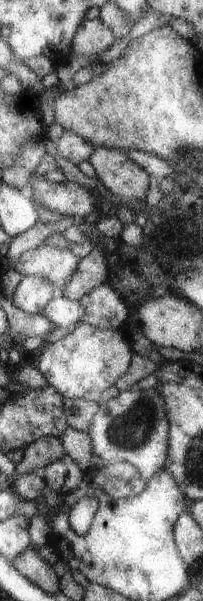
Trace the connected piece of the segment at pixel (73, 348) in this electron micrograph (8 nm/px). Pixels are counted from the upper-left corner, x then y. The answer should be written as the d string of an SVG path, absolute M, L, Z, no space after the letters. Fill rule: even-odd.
M80 323L76 324L71 329L69 334L66 334L60 340L55 342L48 341L44 347L44 352L40 352L38 356L38 370L44 376L44 383L53 386L56 392L64 399L90 398L92 401L98 401L98 397L103 390L110 388L114 382L126 372L130 364L130 345L124 340L121 328L98 328L97 326Z

